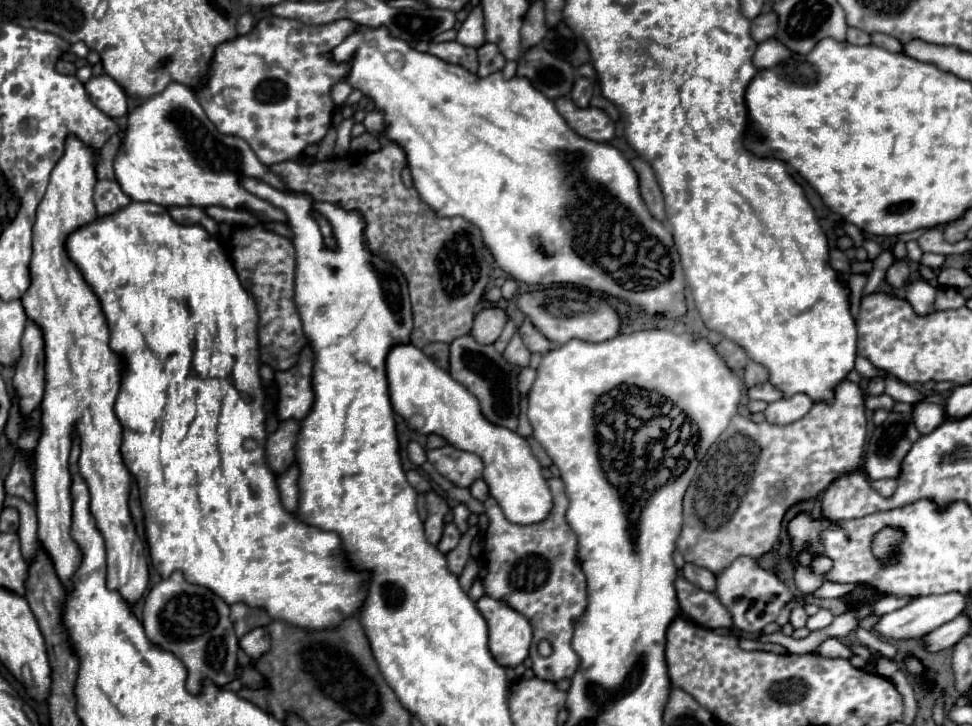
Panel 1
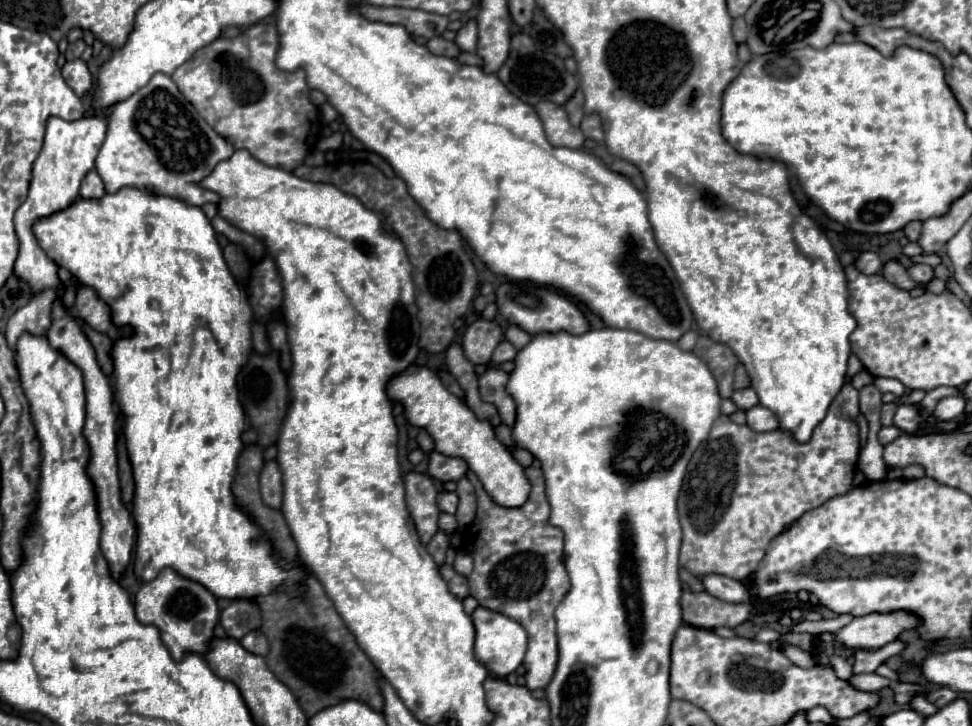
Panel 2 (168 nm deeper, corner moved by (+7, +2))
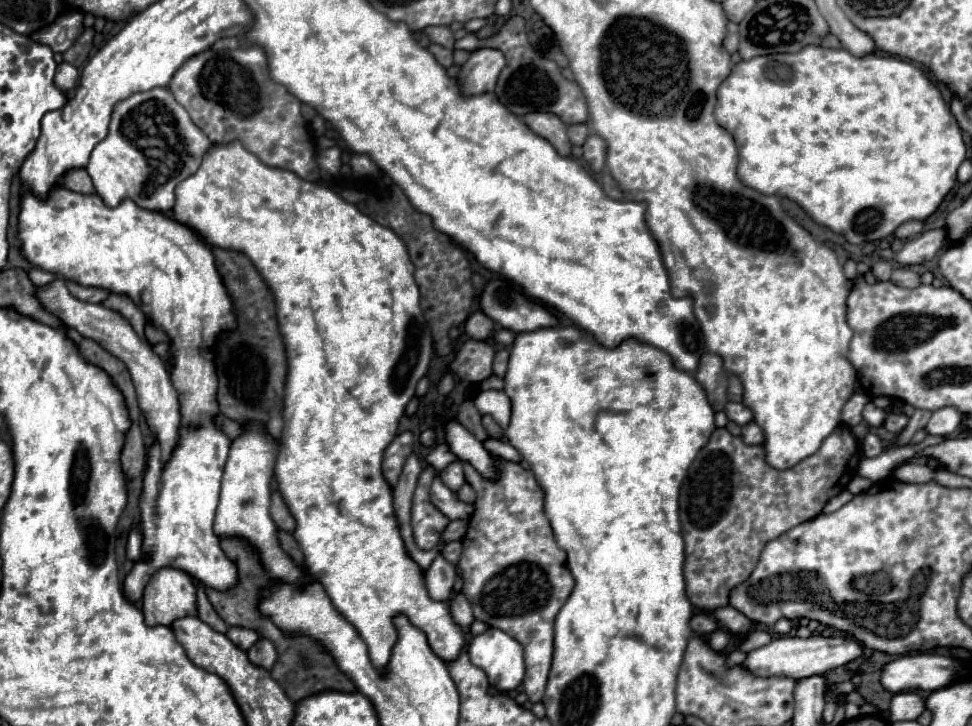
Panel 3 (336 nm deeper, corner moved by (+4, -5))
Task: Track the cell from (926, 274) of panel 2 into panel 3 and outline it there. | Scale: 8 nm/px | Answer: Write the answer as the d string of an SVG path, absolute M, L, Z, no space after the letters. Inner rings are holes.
M897 267L893 271L893 275L891 275L891 281L895 285L899 285L899 287L911 287L913 289L913 287L919 287L921 285L921 275L915 273L909 267Z

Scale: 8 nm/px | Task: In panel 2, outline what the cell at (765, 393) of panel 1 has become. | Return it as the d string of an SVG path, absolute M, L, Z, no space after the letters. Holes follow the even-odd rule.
M744 388L744 390L736 390L734 394L732 394L732 402L740 408L740 410L748 410L748 408L752 408L752 406L756 406L758 404L758 396L756 396L756 392L752 392L752 388Z

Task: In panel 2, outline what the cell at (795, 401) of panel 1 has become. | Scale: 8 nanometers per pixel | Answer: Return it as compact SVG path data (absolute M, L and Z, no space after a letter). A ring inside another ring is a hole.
M756 406L756 408L750 408L746 412L746 424L754 430L754 432L768 432L768 430L776 430L778 428L778 420L776 416L764 408L764 406Z

